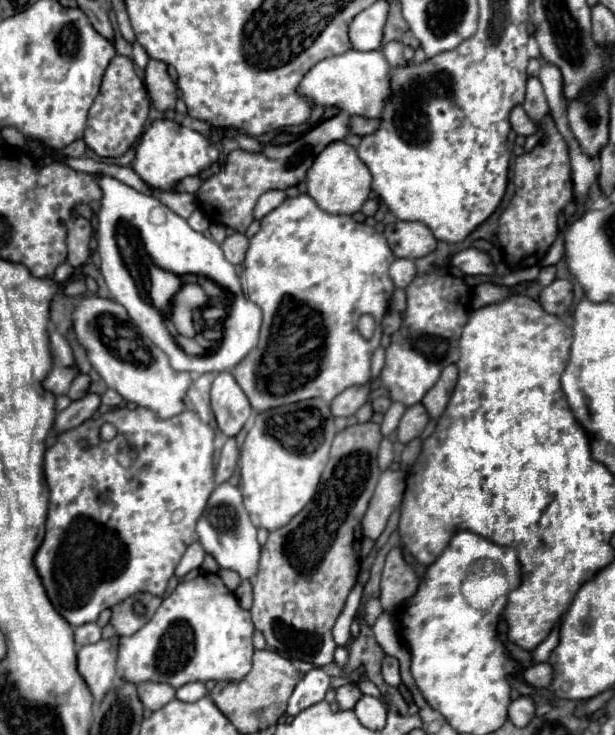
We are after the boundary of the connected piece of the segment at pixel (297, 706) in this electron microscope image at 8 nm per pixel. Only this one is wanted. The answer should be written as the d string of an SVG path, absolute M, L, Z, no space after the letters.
M312 668L296 684L296 688L294 688L294 692L292 692L290 700L288 700L286 714L296 716L304 708L310 708L312 704L322 702L328 688L330 688L330 676L322 668Z

